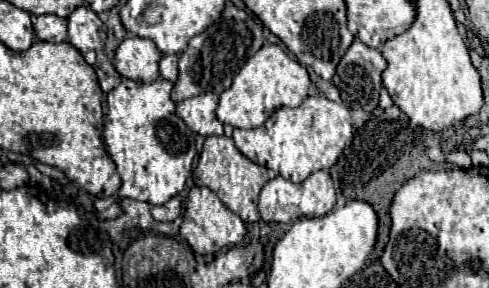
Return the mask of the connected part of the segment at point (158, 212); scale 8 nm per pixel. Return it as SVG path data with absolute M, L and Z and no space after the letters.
M175 196L167 204L161 206L151 206L151 216L159 222L171 222L181 214L181 200Z

